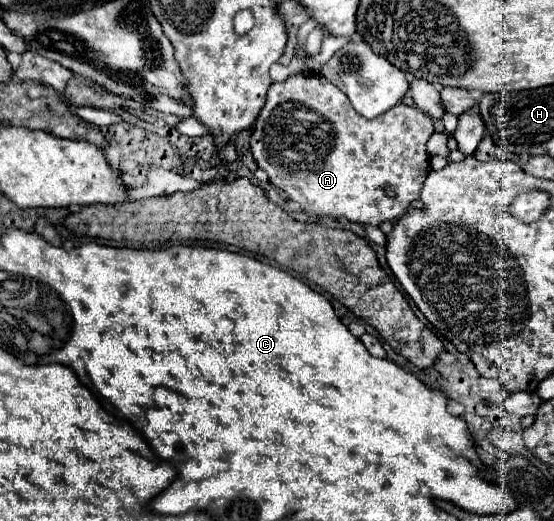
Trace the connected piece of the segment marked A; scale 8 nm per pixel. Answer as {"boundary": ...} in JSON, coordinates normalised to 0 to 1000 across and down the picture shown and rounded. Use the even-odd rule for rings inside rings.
{"boundary":[[[532,140],[532,144],[522,144],[514,155],[493,159],[486,167],[482,198],[475,202],[475,209],[471,209],[471,217],[468,217],[464,232],[460,232],[460,244],[457,244],[453,294],[457,294],[460,309],[464,309],[464,317],[471,324],[478,324],[478,332],[486,336],[486,347],[493,355],[500,355],[504,363],[511,363],[525,386],[536,386],[547,397],[551,409],[572,413],[572,417],[616,417],[619,413],[619,417],[626,417],[630,424],[641,424],[641,428],[673,428],[673,432],[684,432],[691,424],[713,424],[713,420],[720,420],[738,401],[738,393],[753,382],[760,351],[767,347],[767,336],[774,332],[774,298],[771,298],[767,274],[778,263],[778,255],[782,255],[782,232],[778,232],[778,225],[767,221],[764,213],[756,213],[753,205],[720,198],[709,209],[702,209],[695,221],[662,232],[662,228],[652,228],[652,221],[644,221],[644,213],[637,213],[637,205],[630,205],[630,190],[623,190],[623,179],[616,179],[616,171],[608,171],[601,159],[594,159],[583,144],[576,144],[576,140],[565,140],[565,144]],[[699,355],[709,359],[713,378],[702,378],[695,370]]]}

